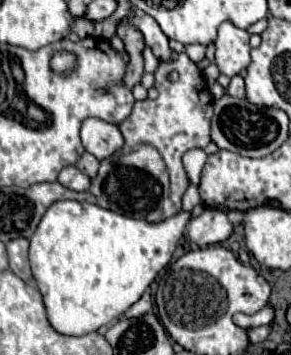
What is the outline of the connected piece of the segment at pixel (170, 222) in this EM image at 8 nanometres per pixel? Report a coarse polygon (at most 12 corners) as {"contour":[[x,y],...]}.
{"contour":[[57,201],[29,261],[49,323],[135,305],[189,221]]}

